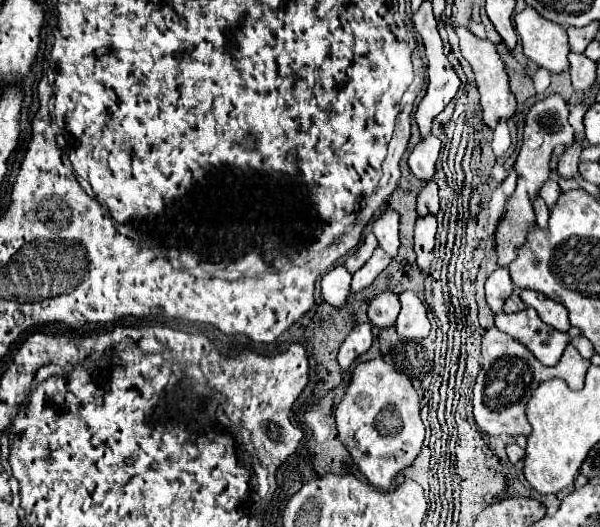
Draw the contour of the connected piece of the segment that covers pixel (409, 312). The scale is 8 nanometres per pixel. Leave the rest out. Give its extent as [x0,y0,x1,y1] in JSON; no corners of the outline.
[396,292,430,340]

